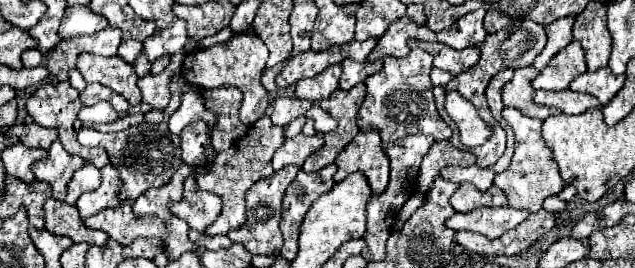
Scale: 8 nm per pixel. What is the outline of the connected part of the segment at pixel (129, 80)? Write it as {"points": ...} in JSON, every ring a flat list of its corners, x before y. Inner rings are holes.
{"points":[[82,52,78,56,78,68,82,72,90,72,90,82,98,82,108,86,114,92,122,94,132,106,142,102,142,92,138,88,138,74,134,72,132,64,124,62,120,56,104,58]]}

